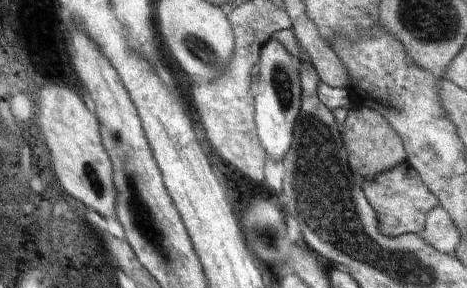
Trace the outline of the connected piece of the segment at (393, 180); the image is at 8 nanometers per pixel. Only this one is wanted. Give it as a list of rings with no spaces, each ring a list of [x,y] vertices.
[[[407,160],[393,166],[393,169],[374,175],[373,179],[361,179],[359,185],[369,205],[377,213],[378,230],[388,238],[419,234],[426,228],[428,213],[440,205],[437,197],[423,185],[416,169]]]

